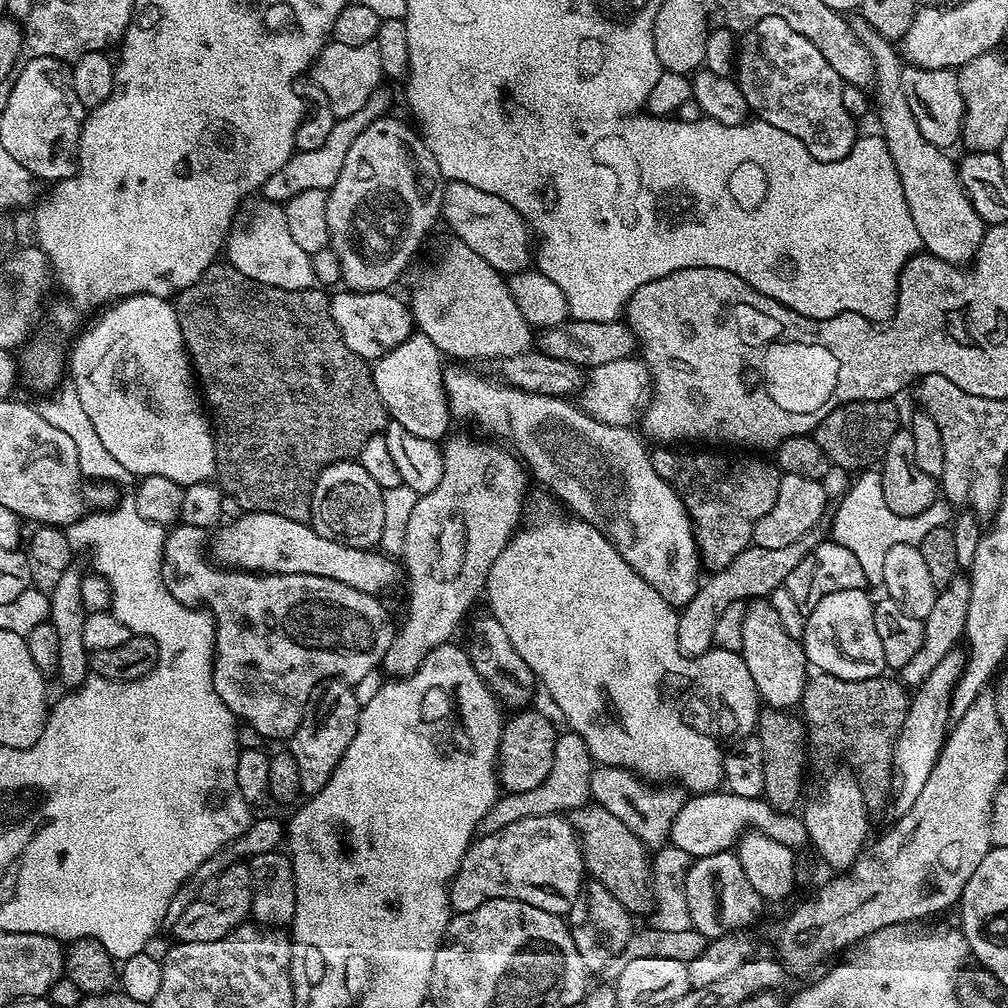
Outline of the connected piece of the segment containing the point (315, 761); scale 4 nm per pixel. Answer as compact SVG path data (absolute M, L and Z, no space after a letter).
M339 678L323 680L313 686L302 718L290 737L290 751L294 762L298 762L298 782L305 797L312 797L330 782L342 754L346 754L354 738L362 704L359 699L356 701L356 692L352 688L355 687L349 681Z

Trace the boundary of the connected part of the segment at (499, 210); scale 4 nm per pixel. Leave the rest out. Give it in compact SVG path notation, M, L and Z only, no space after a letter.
M448 180L444 186L443 223L448 223L451 235L457 240L466 242L474 254L486 258L494 270L502 274L523 272L534 260L533 233L526 221L520 217L518 210L510 206L510 202L502 202L494 194L486 194L486 190L478 190L478 186L470 186L466 182Z

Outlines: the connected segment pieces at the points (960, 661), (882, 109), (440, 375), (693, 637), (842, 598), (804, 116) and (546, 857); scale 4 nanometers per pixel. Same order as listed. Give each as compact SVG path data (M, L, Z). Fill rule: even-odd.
M960 650L946 654L946 658L942 658L942 662L938 662L938 666L934 666L934 670L930 670L930 674L911 693L908 713L902 722L902 730L898 734L892 755L890 796L892 792L892 808L897 817L904 816L906 810L918 802L918 794L922 794L922 786L926 786L930 770L934 770L944 737L950 730L952 688L960 678L965 659L965 653Z
M853 19L851 25L856 31L856 36L866 46L866 50L870 50L870 58L874 62L874 112L880 115L878 132L883 136L894 166L897 167L902 194L905 195L910 215L914 218L923 251L951 264L967 265L976 258L976 251L984 237L986 225L984 219L974 210L968 191L962 186L957 161L952 161L948 157L951 155L945 149L934 146L926 142L926 138L922 138L922 130L918 130L918 122L914 122L910 102L906 102L906 94L902 90L905 65L893 43L882 38L882 34L875 32L862 19Z
M416 330L410 338L406 338L406 342L394 346L381 360L371 365L372 381L389 417L410 430L410 434L418 434L418 438L437 442L449 435L448 423L454 420L448 411L448 395L444 393L444 373L440 360L442 353L438 346L434 346L430 338Z
M819 531L806 533L798 542L790 542L785 548L758 548L749 546L742 550L725 568L715 569L712 576L703 581L700 589L678 612L678 646L686 656L700 656L713 647L714 625L718 617L726 611L735 600L751 602L759 598L771 597L775 588L785 587L790 570L802 562L802 558L820 543Z
M864 588L838 590L834 594L826 594L814 610L806 613L802 643L809 665L815 671L847 680L874 678L885 671L882 642L874 626L874 600L866 593Z
M777 16L762 18L762 22L758 22L739 37L734 79L739 84L749 109L759 119L770 126L778 126L778 130L786 130L786 134L798 138L798 142L802 142L814 158L822 162L841 160L846 158L846 154L850 154L850 150L856 145L857 121L842 106L844 81L838 74L834 74L830 62L822 58L818 46L814 46L810 38L802 38L802 34L791 28L786 18Z
M563 815L522 818L522 822L510 822L510 826L494 834L473 839L458 870L452 875L448 886L448 903L453 913L469 912L482 906L482 902L487 900L506 898L530 902L530 906L538 906L538 910L567 917L570 906L574 906L574 898L578 898L578 890L585 879L584 855L580 849L580 840L572 829L571 819Z

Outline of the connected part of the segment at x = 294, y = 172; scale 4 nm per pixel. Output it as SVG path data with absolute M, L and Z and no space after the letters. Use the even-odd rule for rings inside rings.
M378 90L369 98L366 106L362 106L362 110L337 119L334 130L330 130L325 144L318 146L318 150L293 151L292 157L288 159L286 164L279 168L275 174L270 174L270 178L266 178L262 189L263 199L268 202L287 202L290 198L294 198L294 194L302 194L302 190L332 188L334 182L338 182L342 162L346 162L346 150L350 150L354 138L358 138L358 134L362 134L362 130L366 130L366 126L373 124L375 120L380 119L388 111L388 96L384 90Z

